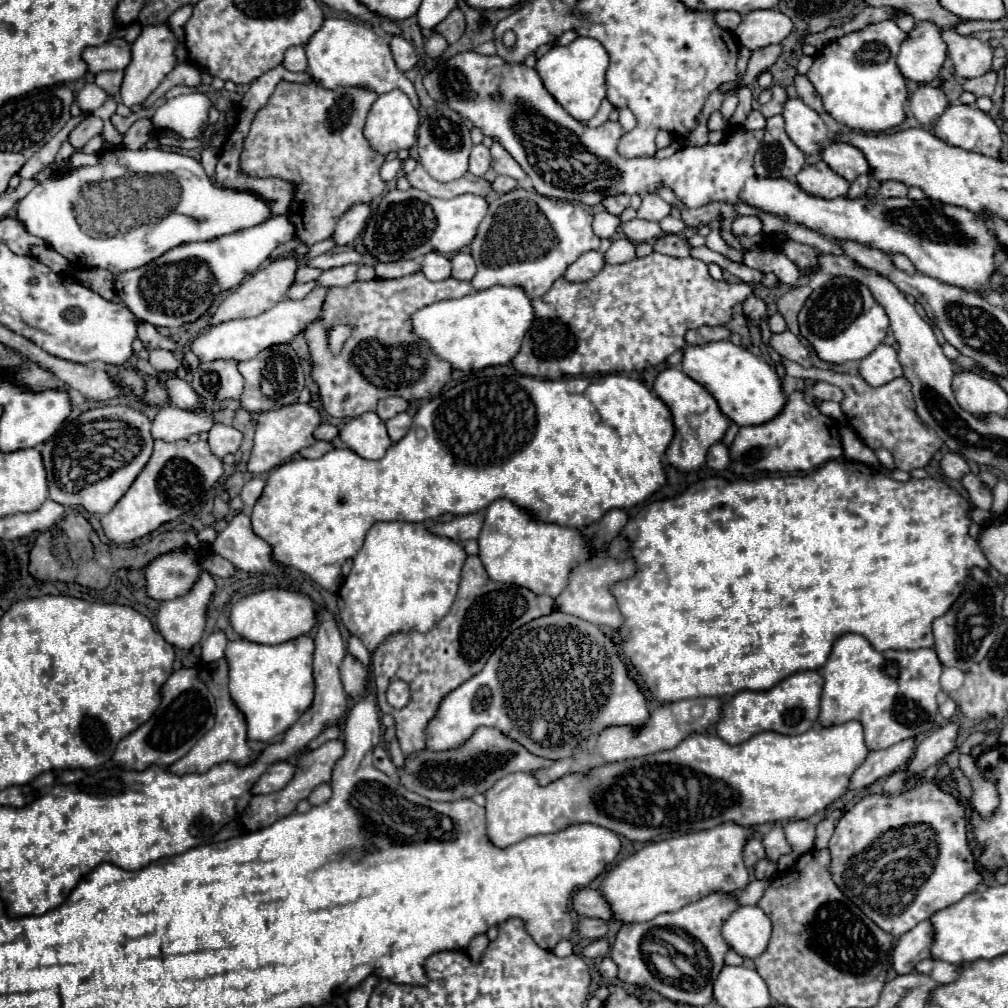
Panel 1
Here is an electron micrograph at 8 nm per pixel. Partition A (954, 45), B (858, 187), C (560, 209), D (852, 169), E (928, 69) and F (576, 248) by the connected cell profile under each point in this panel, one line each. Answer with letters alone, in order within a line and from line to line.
A
B
C F
D
E

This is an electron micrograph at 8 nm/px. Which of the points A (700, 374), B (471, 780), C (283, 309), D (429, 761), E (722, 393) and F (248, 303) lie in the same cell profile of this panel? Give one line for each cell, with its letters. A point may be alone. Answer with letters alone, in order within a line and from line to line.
A E
B D
C
F

